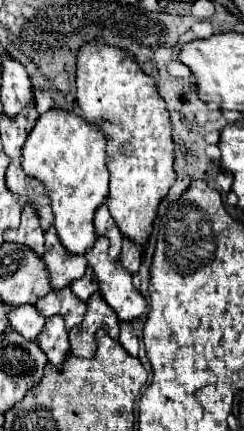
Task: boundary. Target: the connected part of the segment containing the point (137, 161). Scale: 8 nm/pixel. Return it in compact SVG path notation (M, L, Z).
M84 45L78 55L78 73L76 73L76 103L80 107L80 117L96 125L106 137L106 167L110 171L110 193L108 209L114 217L120 233L136 245L144 245L152 233L154 219L158 215L160 201L168 195L174 185L176 173L172 169L174 161L174 143L170 117L166 113L166 103L158 97L154 81L134 65L134 57L126 57L120 49L110 49L108 45Z

